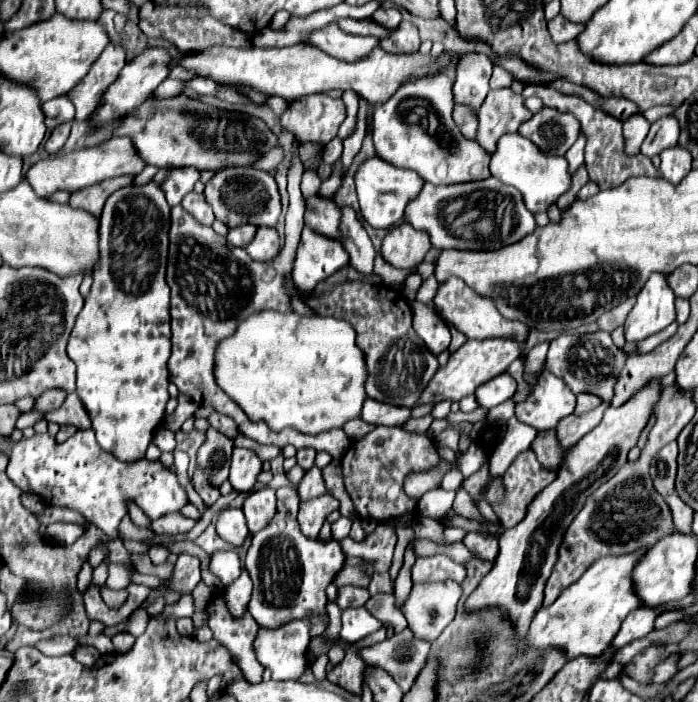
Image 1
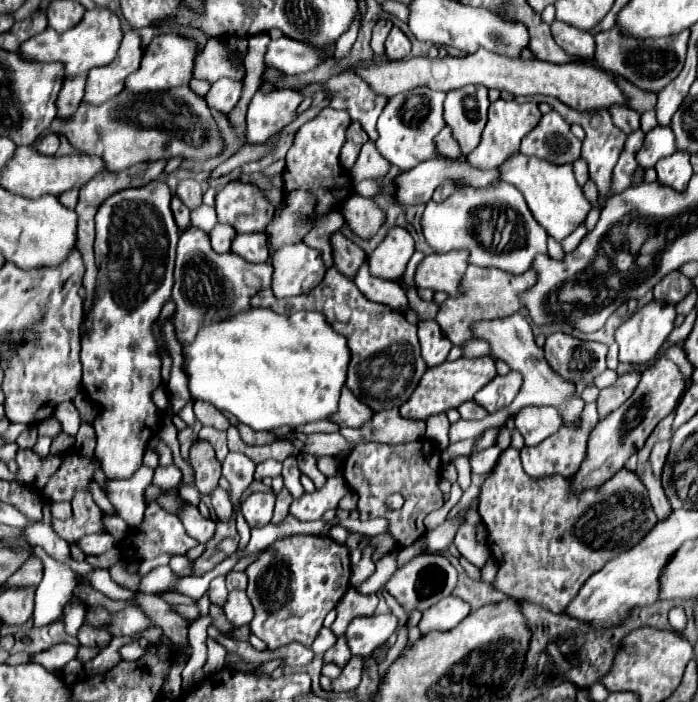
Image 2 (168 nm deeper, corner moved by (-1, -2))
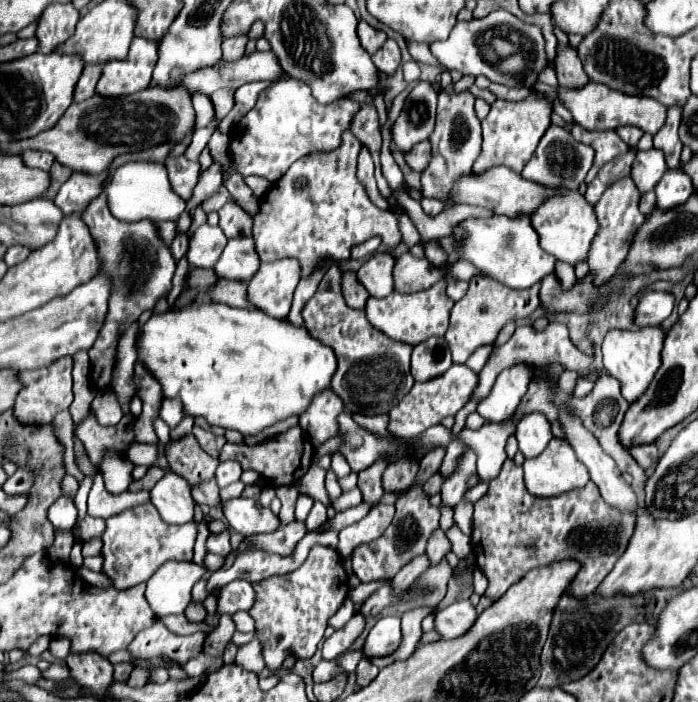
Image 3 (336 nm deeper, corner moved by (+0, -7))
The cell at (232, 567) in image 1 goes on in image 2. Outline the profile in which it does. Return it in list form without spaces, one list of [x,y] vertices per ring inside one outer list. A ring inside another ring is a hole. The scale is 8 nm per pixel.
[[[228,572],[226,574],[226,586],[228,590],[246,590],[246,574],[244,572]]]

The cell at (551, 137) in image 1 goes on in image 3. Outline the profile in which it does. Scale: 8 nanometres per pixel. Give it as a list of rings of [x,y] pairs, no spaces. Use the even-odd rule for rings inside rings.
[[[551,125],[543,139],[539,141],[539,147],[535,149],[535,155],[531,157],[531,161],[525,165],[521,177],[527,181],[535,181],[541,183],[545,187],[565,187],[565,189],[579,189],[579,185],[585,181],[587,171],[593,165],[593,155],[595,151],[589,145],[583,145],[579,141],[573,139],[573,135],[569,133],[569,129],[565,127],[557,127]]]

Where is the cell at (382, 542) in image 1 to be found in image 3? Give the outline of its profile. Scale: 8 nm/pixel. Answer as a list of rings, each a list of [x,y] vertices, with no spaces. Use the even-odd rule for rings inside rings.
[[[347,597],[345,603],[341,605],[341,609],[327,621],[327,625],[333,627],[333,629],[341,629],[351,617],[353,617],[353,603],[351,603],[351,599]]]

